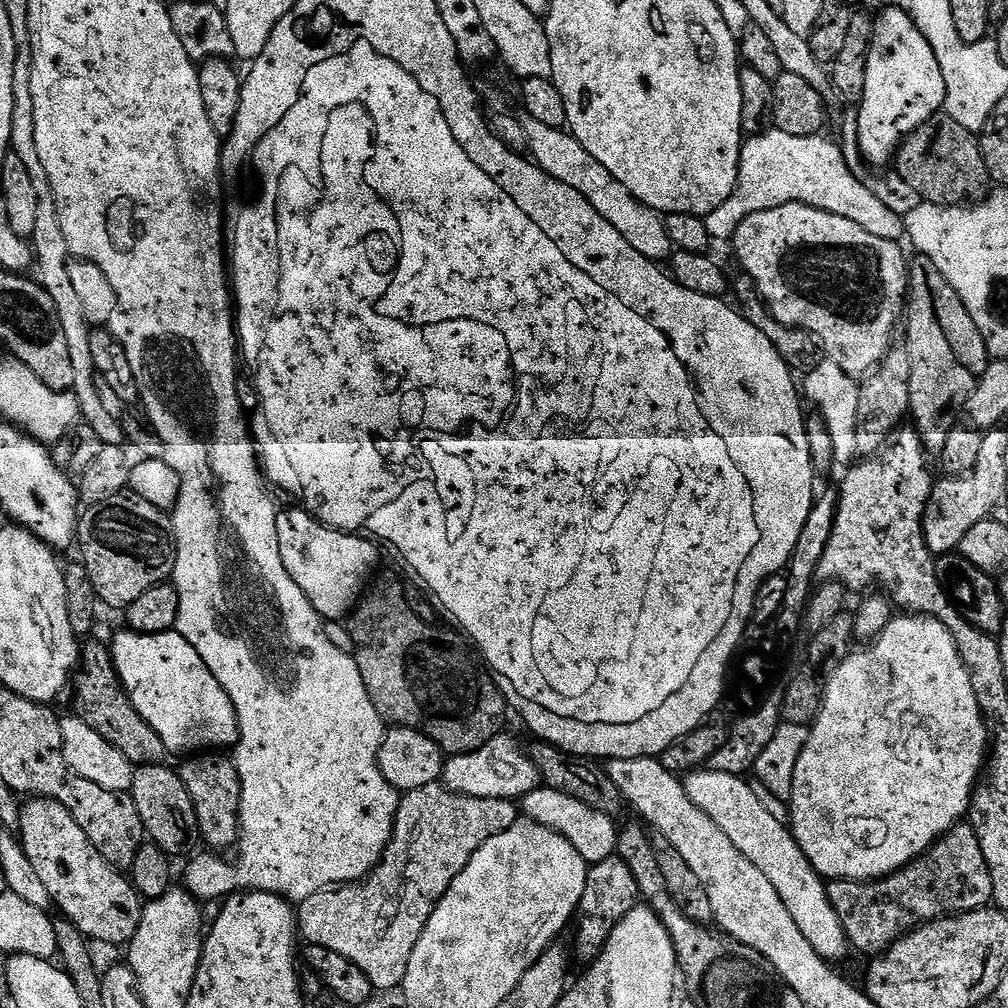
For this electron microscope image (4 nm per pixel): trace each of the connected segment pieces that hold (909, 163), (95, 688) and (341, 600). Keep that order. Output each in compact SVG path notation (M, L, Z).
M947 114L932 116L900 143L894 157L895 175L914 186L924 202L964 206L985 195L990 181L977 133Z
M95 638L89 639L82 648L82 659L78 665L78 671L74 676L74 688L76 684L76 704L81 720L98 730L110 746L122 750L122 754L134 766L142 764L158 764L165 759L166 749L162 738L154 734L154 730L134 710L130 698L124 693L120 679L116 673L116 667L112 661L112 653L104 648Z
M295 507L289 512L281 511L276 518L282 562L320 617L325 621L343 621L355 609L370 577L377 571L381 549L359 534L329 528L303 507Z

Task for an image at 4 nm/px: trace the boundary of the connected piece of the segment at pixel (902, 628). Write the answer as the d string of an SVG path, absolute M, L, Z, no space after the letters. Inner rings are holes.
M893 615L886 630L882 630L880 636L861 648L864 648L861 652L846 657L829 680L827 677L820 713L808 729L808 741L794 769L790 831L814 866L814 870L829 881L879 880L899 868L905 868L911 860L917 860L927 848L931 848L941 836L946 835L955 824L961 823L967 817L972 793L986 764L987 729L980 713L978 698L974 698L974 686L970 686L970 674L958 654L954 638L935 616Z

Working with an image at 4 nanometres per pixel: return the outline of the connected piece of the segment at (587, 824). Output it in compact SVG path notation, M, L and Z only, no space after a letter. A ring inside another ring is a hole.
M547 786L530 790L530 794L522 797L522 812L535 824L546 826L566 838L566 842L570 842L570 846L574 846L574 850L578 850L578 854L582 854L582 858L590 866L610 858L615 853L618 835L618 824L612 821L615 819L609 813L586 806L586 802L578 802L578 798L570 798L570 794L562 794L562 790Z

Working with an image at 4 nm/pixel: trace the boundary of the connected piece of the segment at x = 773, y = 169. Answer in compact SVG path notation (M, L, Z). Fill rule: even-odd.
M777 130L749 135L740 150L740 173L735 190L722 206L704 217L709 237L713 241L731 241L740 223L750 214L781 208L783 204L808 204L811 208L850 218L850 222L862 226L862 230L870 230L870 234L878 238L901 241L905 235L903 217L870 192L861 177L846 164L840 144L825 136L795 137Z

